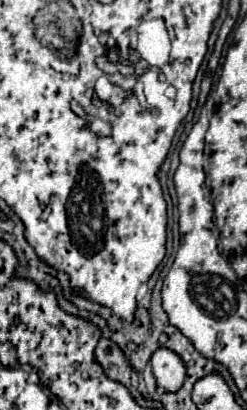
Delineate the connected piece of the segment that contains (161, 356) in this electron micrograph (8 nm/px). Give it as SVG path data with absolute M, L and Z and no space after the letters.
M158 349L152 355L150 365L152 365L152 375L156 379L156 387L160 387L166 393L174 393L182 387L186 369L176 353L170 353L170 349Z

